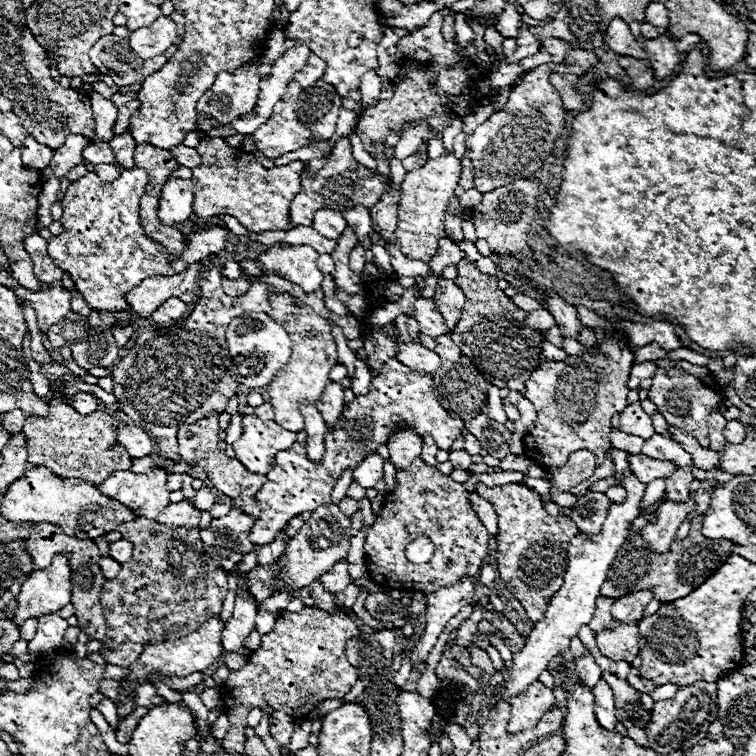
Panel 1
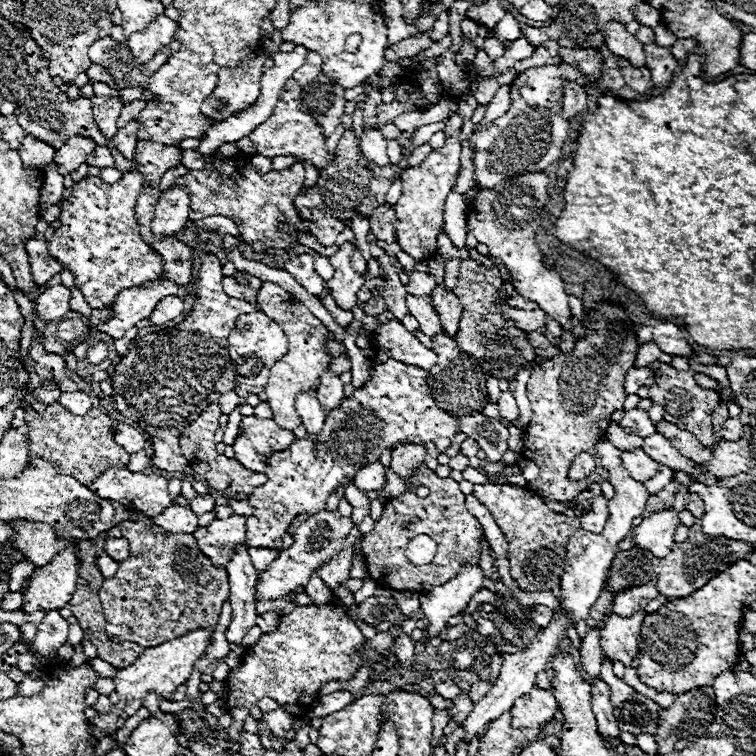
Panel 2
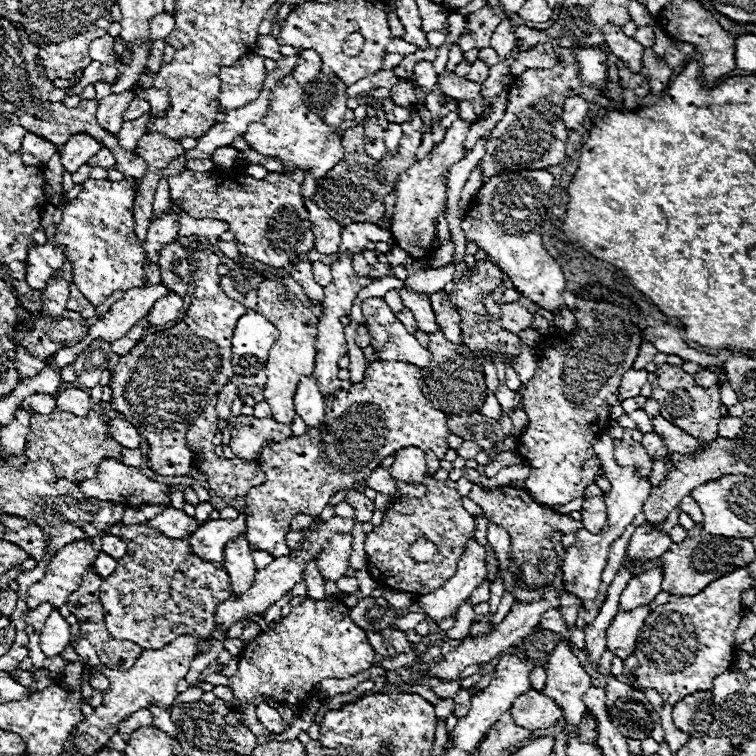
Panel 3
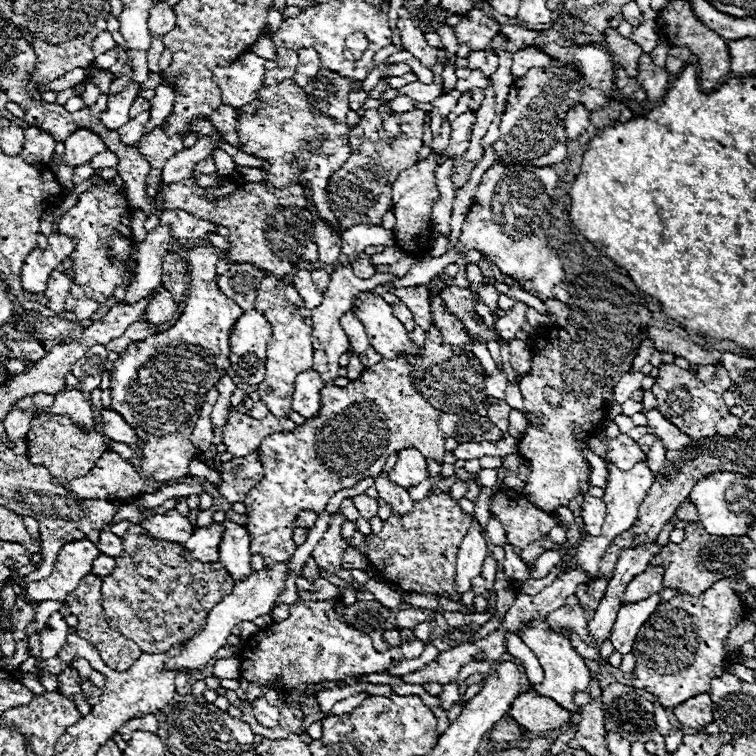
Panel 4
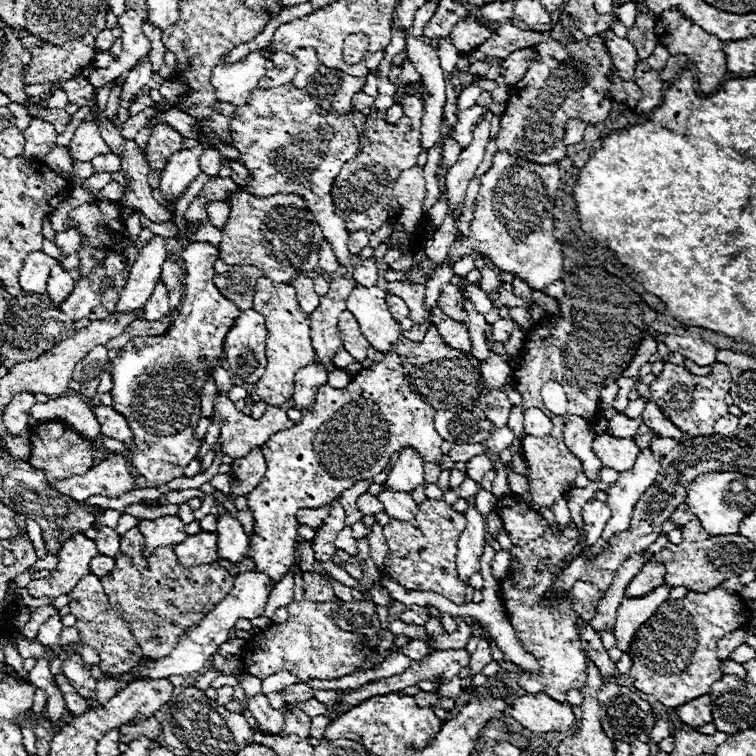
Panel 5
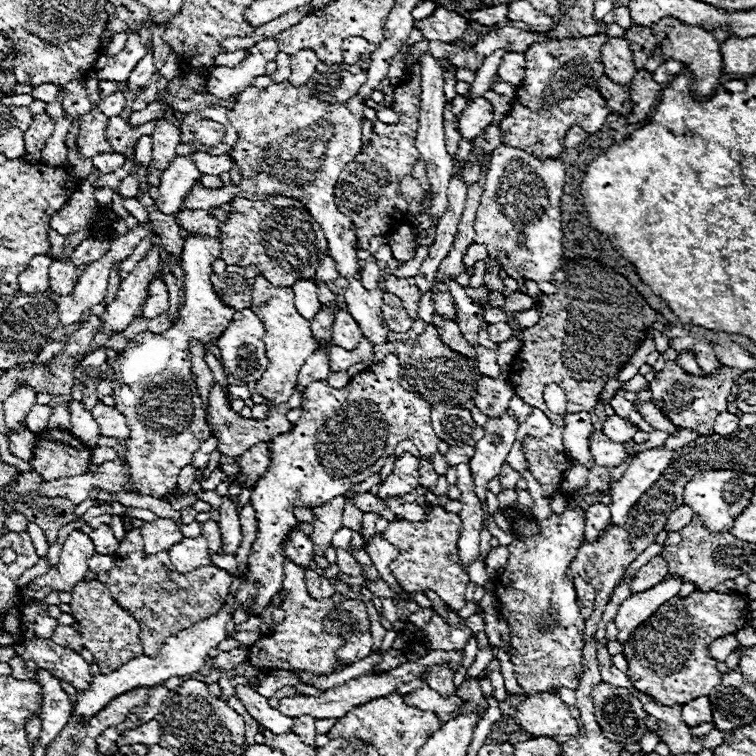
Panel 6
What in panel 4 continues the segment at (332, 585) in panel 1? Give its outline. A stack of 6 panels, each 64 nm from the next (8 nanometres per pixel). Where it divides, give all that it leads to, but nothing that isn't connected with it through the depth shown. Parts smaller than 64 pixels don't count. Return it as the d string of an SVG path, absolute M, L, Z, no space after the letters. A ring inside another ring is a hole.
M340 510L336 514L332 514L330 516L330 526L328 526L326 534L322 536L322 540L318 542L318 546L312 552L316 564L320 568L326 568L328 572L336 572L336 568L340 568L342 554L348 548L344 544L344 540L342 540L342 534L340 534L340 528L342 528L344 522L346 520L344 520L344 516L342 516Z

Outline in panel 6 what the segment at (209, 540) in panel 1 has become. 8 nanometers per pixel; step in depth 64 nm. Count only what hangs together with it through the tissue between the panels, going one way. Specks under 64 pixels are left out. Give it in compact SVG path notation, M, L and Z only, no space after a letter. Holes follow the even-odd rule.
M184 538L168 550L170 562L178 574L186 574L194 568L210 564L210 550L206 546L206 538Z

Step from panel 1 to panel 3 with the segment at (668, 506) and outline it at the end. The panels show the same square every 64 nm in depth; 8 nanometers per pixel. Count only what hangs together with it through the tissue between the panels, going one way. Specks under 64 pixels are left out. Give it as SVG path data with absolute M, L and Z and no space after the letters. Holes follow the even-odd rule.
M642 524L642 526L636 528L636 532L632 536L632 540L626 548L624 560L644 564L646 560L654 560L654 558L662 556L670 548L670 544L672 544L670 536L664 536L660 532L660 528L654 530L654 532L648 532L646 524Z

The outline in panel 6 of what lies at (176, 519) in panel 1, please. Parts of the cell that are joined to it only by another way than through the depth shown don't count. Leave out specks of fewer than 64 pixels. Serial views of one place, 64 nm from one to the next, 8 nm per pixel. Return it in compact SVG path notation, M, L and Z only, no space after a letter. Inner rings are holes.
M158 518L156 522L146 524L142 528L142 536L144 536L146 554L158 554L162 550L168 550L172 544L184 538L178 526L166 518Z

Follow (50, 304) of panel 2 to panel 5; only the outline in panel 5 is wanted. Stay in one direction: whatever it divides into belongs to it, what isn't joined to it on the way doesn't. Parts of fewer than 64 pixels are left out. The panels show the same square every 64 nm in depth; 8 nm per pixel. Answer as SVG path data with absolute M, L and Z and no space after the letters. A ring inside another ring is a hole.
M60 264L51 268L47 283L47 294L55 308L59 308L60 304L70 296L72 288L74 288L74 278L66 268L62 268Z

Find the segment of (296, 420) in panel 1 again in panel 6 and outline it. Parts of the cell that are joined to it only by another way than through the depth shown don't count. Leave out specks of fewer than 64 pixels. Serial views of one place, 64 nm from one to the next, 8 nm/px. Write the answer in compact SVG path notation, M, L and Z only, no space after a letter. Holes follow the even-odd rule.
M262 274L254 278L254 284L250 288L252 296L252 312L262 320L264 324L264 344L266 344L266 356L268 356L268 370L262 374L262 380L256 382L256 392L276 404L288 402L292 396L292 390L296 388L298 372L308 356L312 356L316 348L316 340L312 336L310 326L302 316L298 314L294 306L294 292L292 288L274 288Z

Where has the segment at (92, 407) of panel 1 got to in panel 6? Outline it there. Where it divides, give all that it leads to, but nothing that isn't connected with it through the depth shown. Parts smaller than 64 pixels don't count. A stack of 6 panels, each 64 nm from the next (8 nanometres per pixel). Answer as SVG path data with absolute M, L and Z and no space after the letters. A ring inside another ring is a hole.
M68 402L68 406L72 414L72 430L70 430L72 436L86 446L96 446L96 438L100 432L90 412L86 412L80 402ZM34 404L32 410L30 410L30 414L26 416L30 432L40 434L42 428L46 428L48 418L50 418L50 406L46 406L46 404Z

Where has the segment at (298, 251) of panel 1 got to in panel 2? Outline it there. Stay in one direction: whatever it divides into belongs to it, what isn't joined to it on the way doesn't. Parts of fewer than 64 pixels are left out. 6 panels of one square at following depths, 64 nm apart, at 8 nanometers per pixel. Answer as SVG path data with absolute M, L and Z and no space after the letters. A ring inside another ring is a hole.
M296 254L294 258L288 258L284 262L284 270L290 272L294 280L302 284L310 296L318 296L318 298L322 296L324 284L314 272L314 258L310 254Z

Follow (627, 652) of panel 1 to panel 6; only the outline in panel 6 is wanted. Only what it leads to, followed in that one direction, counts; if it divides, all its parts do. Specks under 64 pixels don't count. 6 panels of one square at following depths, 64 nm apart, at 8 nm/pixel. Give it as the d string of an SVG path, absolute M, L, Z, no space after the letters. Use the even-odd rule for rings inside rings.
M670 574L670 576L666 576L666 580L658 582L656 586L652 586L644 592L636 592L630 598L626 598L620 604L618 614L614 618L616 628L618 628L618 640L624 644L628 640L630 632L636 630L636 626L642 624L650 614L654 614L658 610L658 606L662 606L670 598L678 596L682 584L684 584L682 576Z

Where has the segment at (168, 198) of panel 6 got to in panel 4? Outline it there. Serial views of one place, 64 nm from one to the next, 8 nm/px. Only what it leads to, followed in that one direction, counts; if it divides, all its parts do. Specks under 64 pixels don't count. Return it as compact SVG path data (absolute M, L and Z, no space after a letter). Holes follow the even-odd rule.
M204 136L204 138L198 138L196 146L184 148L182 152L176 152L162 168L162 184L170 186L172 182L182 182L182 180L194 176L196 164L200 160L204 160L214 148L216 148L216 140Z

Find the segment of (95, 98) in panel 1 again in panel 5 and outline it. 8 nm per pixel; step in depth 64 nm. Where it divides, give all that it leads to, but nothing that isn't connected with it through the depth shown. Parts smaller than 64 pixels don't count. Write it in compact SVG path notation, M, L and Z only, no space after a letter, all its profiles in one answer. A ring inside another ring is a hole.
M144 56L140 60L140 64L128 72L126 80L124 80L124 88L122 88L122 104L120 104L120 110L118 114L114 116L116 118L116 124L124 124L126 118L130 118L128 114L128 106L130 102L140 94L140 90L150 82L154 70L152 70L152 64L148 60L148 56Z

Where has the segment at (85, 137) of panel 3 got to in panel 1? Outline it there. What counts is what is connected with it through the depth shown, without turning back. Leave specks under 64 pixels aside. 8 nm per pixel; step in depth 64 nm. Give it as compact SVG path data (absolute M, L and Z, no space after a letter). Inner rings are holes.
M78 134L68 136L66 142L62 144L62 148L54 150L54 158L48 164L48 168L40 170L42 180L46 182L50 176L58 176L58 178L68 176L68 172L82 162L82 152L88 146L90 146L90 140L86 140L84 136L78 136Z

